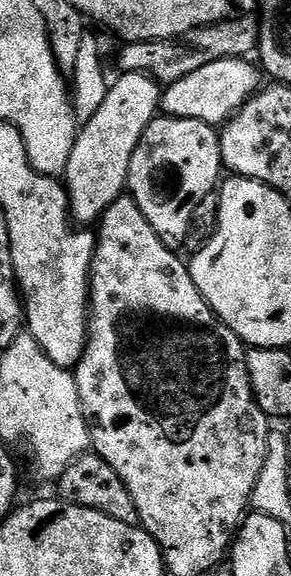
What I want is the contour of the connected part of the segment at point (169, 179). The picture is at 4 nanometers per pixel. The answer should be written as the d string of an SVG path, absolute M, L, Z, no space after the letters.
M157 117L145 129L133 153L133 161L129 161L127 191L131 198L137 201L141 213L145 213L145 221L153 225L153 229L159 234L165 246L179 249L183 242L188 242L197 205L201 205L201 201L205 201L205 197L209 197L220 186L219 171L223 170L219 131L212 124L202 123L196 119Z

